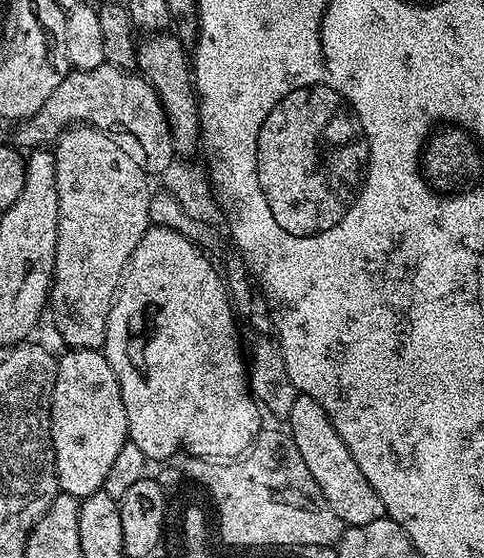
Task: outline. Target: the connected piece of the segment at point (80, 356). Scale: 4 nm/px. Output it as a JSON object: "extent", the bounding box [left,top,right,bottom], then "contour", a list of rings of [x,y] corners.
{"extent":[52,348,129,499],"contour":[[[73,348],[64,352],[68,353],[59,354],[56,362],[52,396],[52,446],[56,456],[56,478],[60,484],[60,492],[83,499],[103,490],[106,475],[110,475],[110,467],[118,451],[129,444],[128,420],[114,367],[110,367],[103,352],[100,349]]]}

